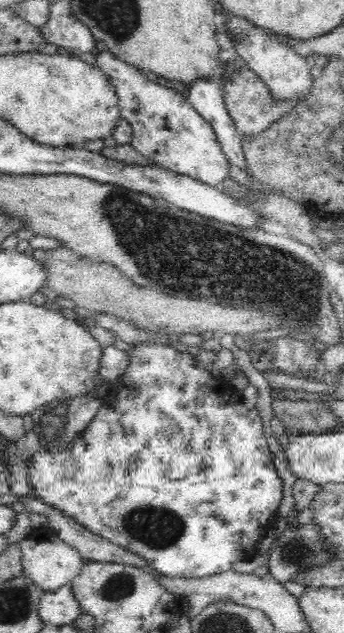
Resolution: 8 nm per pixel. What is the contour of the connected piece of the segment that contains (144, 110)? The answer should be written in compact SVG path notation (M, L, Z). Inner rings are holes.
M102 52L97 59L100 70L114 86L119 117L130 124L132 137L129 144L144 160L215 188L231 178L232 164L218 141L217 133L188 98L168 85L148 80L142 69L117 59L112 53Z

